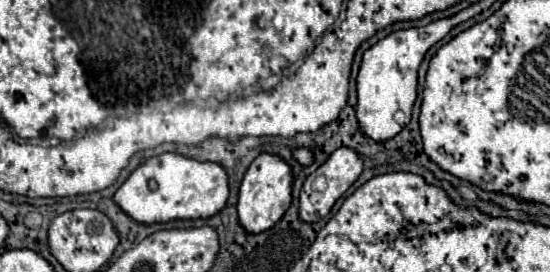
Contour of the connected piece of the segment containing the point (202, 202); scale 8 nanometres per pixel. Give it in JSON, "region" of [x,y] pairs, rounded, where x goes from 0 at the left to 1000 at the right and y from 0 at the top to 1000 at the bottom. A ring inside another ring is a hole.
{"region":[[[298,563],[258,599],[207,710],[207,746],[247,820],[280,827],[338,805],[378,805],[415,732],[415,651],[396,599],[360,599],[320,563]],[[276,673],[284,688],[276,688]]]}

